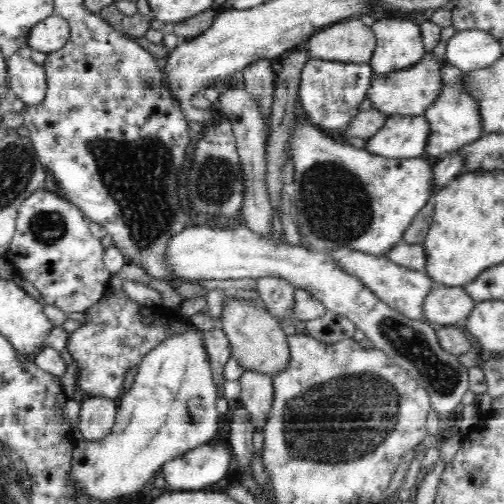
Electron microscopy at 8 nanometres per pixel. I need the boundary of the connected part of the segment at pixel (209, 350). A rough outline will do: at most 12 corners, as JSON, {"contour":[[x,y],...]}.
{"contour":[[222,330],[204,332],[217,386],[225,382],[224,365],[231,357],[231,344]]}

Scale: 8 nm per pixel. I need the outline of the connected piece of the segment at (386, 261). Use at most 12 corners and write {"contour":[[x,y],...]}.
{"contour":[[332,251],[392,309],[425,318],[434,281],[386,255]]}

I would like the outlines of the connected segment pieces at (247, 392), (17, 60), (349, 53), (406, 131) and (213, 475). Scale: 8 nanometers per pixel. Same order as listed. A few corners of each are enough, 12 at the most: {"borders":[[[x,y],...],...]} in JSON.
{"borders":[[[245,370],[239,403],[263,430],[274,400],[273,377]],[[9,57],[10,88],[25,105],[40,104],[44,67]],[[354,17],[320,29],[309,60],[371,59],[377,38]],[[394,114],[364,147],[378,156],[420,157],[426,116]],[[194,448],[164,465],[174,490],[227,477],[233,451]]]}

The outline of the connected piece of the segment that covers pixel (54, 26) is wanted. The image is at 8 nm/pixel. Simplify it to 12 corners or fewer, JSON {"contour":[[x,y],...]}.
{"contour":[[54,12],[31,28],[31,49],[55,54],[69,36]]}

